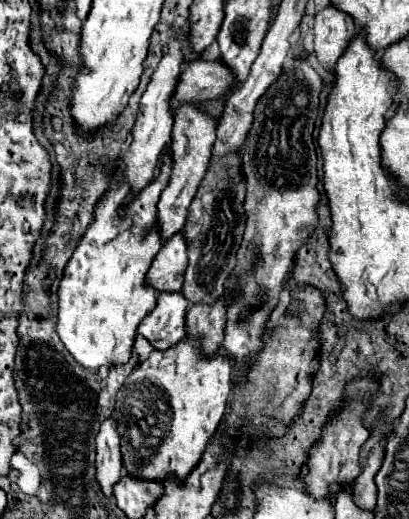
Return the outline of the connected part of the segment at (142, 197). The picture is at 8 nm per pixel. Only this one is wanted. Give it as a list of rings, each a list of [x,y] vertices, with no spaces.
[[[166,158],[158,178],[154,178],[154,182],[150,182],[140,194],[134,196],[132,202],[128,202],[124,206],[124,218],[120,218],[116,210],[122,206],[130,188],[126,184],[114,186],[116,178],[112,178],[110,190],[104,192],[102,198],[98,200],[94,220],[88,226],[86,234],[82,236],[80,244],[76,246],[76,250],[64,270],[64,278],[60,282],[60,290],[58,290],[56,332],[58,332],[60,340],[64,342],[66,350],[86,370],[100,370],[102,366],[126,364],[132,356],[132,346],[134,346],[138,324],[142,322],[142,318],[146,314],[150,314],[150,310],[154,310],[154,302],[156,302],[154,290],[156,292],[180,292],[182,290],[182,274],[186,270],[186,246],[182,246],[182,232],[178,232],[178,236],[170,238],[170,242],[166,242],[166,246],[162,246],[158,230],[154,228],[156,226],[156,202],[160,198],[162,186],[166,186],[166,178],[170,178],[170,158]]]

